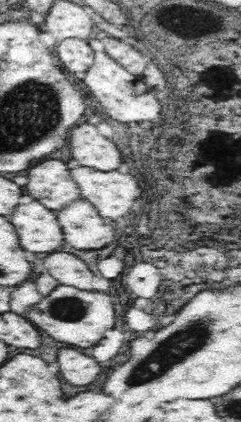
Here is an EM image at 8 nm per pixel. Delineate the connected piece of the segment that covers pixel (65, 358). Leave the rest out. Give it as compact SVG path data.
M62 347L58 351L58 363L60 375L74 387L88 385L100 375L100 363L74 347Z

